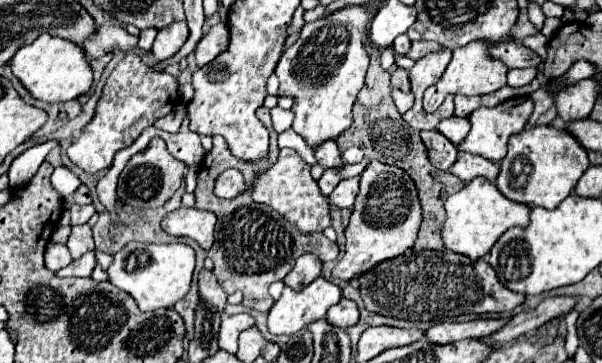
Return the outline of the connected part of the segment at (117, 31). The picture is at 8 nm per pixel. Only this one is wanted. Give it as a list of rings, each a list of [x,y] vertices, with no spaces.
[[[104,24],[98,26],[98,32],[88,38],[82,48],[88,56],[88,60],[92,58],[100,58],[104,54],[110,54],[114,50],[122,50],[128,52],[132,48],[136,48],[138,44],[138,36],[130,36],[122,26],[114,26],[114,24]]]

